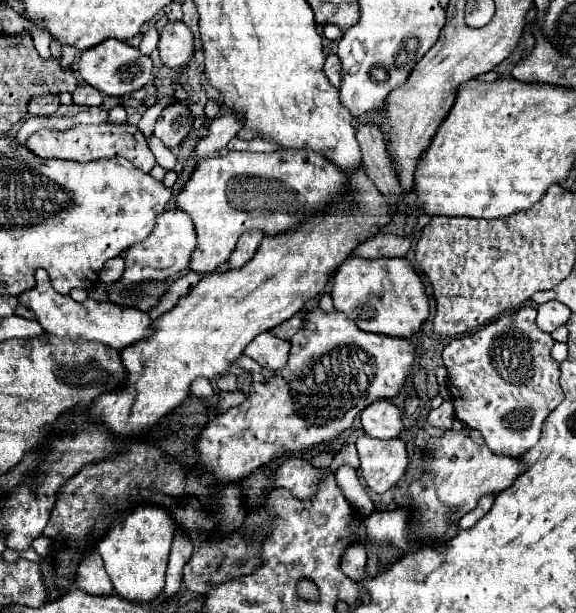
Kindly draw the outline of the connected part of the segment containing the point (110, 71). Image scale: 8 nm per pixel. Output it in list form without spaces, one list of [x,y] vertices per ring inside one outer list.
[[[107,39],[107,41],[101,41],[99,45],[95,45],[93,49],[81,51],[79,73],[89,85],[99,89],[101,93],[113,95],[113,97],[123,97],[123,95],[129,95],[129,93],[141,89],[151,79],[153,61],[151,61],[151,57],[143,55],[139,49],[135,49],[123,41]]]

